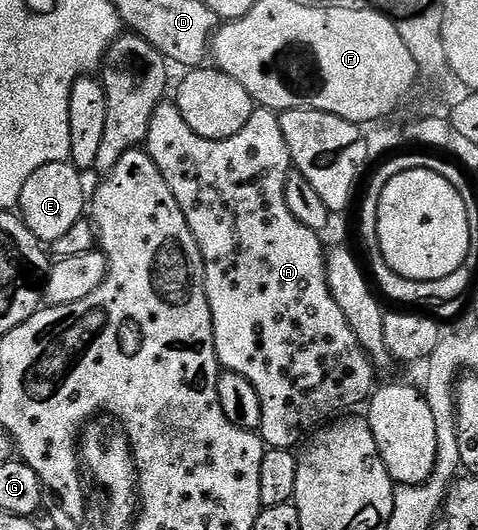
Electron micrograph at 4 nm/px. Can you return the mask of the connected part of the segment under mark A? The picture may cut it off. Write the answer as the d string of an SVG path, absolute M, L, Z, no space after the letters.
M163 100L156 107L152 115L152 123L148 123L148 135L144 142L146 154L160 167L160 175L164 175L172 195L176 195L176 203L180 203L180 211L184 211L184 219L188 219L188 227L196 239L204 259L204 275L206 276L206 294L208 307L212 311L212 331L214 332L214 346L218 356L218 364L223 370L244 375L252 387L256 387L256 395L260 395L260 423L262 424L260 436L271 449L293 450L294 445L301 446L307 435L323 428L327 423L341 418L347 411L354 411L358 404L369 402L375 388L374 372L376 366L364 347L359 345L352 327L348 327L348 319L344 319L344 311L340 311L340 303L332 299L332 291L328 287L326 278L326 253L322 249L322 241L315 230L304 227L292 211L288 211L288 199L284 195L286 180L292 172L292 162L288 143L284 143L284 131L280 131L279 114L273 109L255 108L252 119L244 123L244 131L236 131L223 141L204 139L184 123L184 115L180 115L177 104L173 100Z

